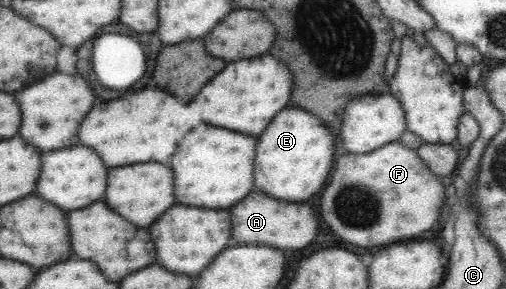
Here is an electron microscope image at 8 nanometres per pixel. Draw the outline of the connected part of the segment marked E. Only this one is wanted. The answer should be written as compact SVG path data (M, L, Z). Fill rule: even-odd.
M297 107L283 108L259 137L254 157L254 189L279 201L307 201L325 187L327 177L335 165L335 138L333 131L329 131L329 127L314 113Z

